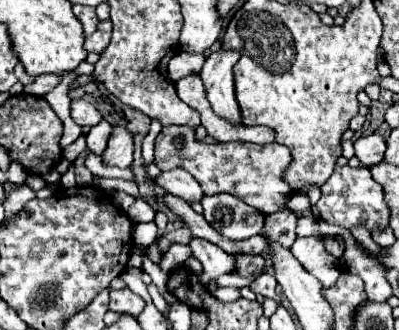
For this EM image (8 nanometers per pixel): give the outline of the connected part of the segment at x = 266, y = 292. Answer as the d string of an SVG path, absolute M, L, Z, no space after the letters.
M262 274L258 280L250 284L250 290L254 294L262 294L264 298L274 299L280 306L282 305L281 297L276 293L276 278L270 274Z

